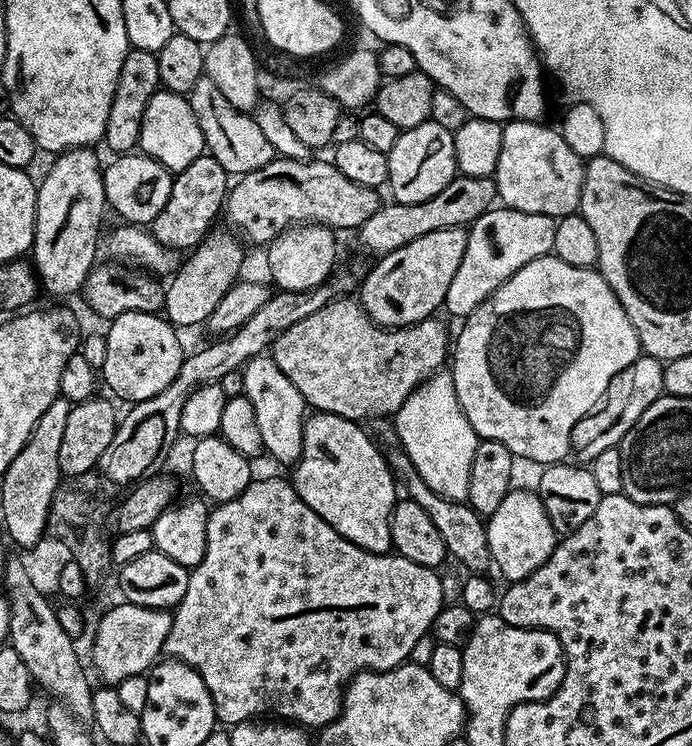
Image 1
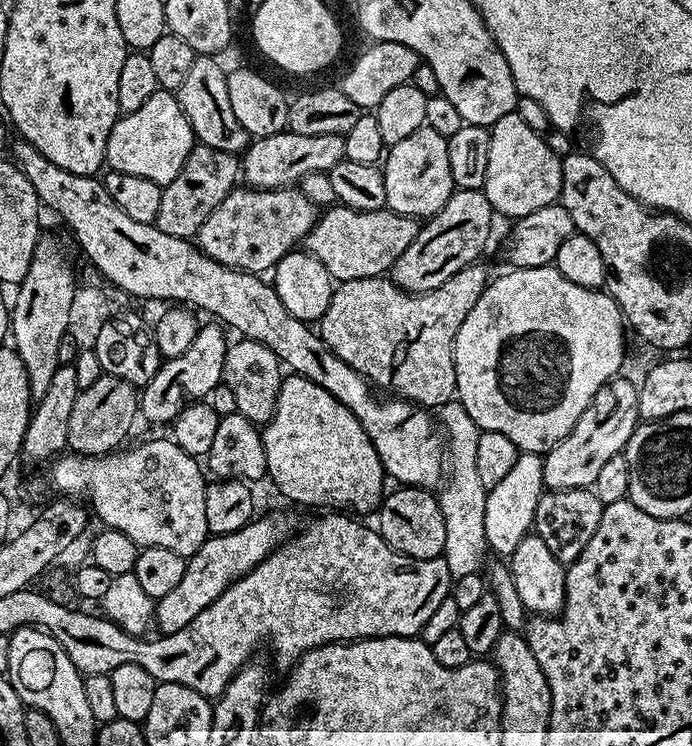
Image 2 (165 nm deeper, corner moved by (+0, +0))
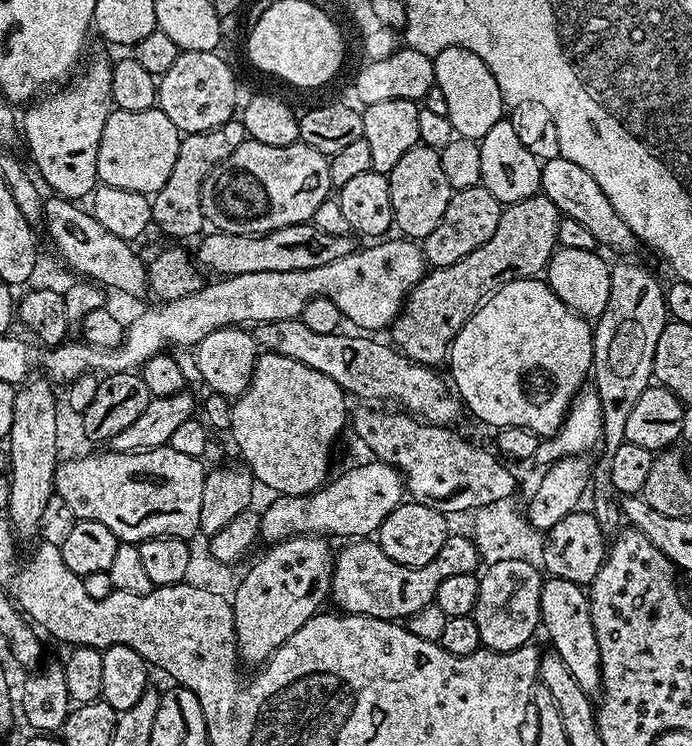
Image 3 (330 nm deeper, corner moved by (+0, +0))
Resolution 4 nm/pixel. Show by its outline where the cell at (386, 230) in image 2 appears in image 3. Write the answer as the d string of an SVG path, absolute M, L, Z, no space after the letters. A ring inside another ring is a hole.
M311 222L282 226L282 230L267 232L265 236L235 236L229 232L212 230L199 241L201 244L194 251L194 260L205 273L213 272L211 275L216 278L259 272L310 270L314 266L326 266L338 258L346 258L354 251L352 240L351 235L326 234L326 230L318 230Z

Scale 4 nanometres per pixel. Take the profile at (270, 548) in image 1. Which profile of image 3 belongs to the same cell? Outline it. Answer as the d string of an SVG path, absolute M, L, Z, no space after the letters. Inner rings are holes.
M449 534L442 550L426 562L426 566L421 568L411 568L405 564L394 562L394 558L382 551L379 543L372 538L360 538L355 542L348 542L344 549L337 551L332 565L332 589L330 591L331 603L336 603L341 613L350 616L373 616L379 620L391 620L393 622L407 621L408 617L413 616L436 599L438 586L446 578L451 578L454 574L470 574L476 572L481 567L482 559L475 541L471 535L456 536Z

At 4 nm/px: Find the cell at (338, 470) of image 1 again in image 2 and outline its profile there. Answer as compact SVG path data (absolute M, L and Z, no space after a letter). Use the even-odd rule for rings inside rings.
M285 375L280 381L276 412L271 421L263 425L262 435L268 467L267 479L272 480L273 486L286 499L296 504L309 504L312 508L324 508L320 510L375 513L379 509L380 501L386 495L386 473L378 458L378 450L374 450L366 430L362 430L354 413L342 406L334 394L322 390L322 386L310 382L305 376Z

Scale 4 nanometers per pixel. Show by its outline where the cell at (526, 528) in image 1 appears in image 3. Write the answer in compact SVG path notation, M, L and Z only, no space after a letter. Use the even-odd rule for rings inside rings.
M548 576L542 586L540 599L540 623L542 632L548 635L551 651L566 662L570 674L589 694L601 691L600 686L600 655L598 654L598 638L594 634L594 622L590 618L587 591L574 582L566 582L566 578Z

